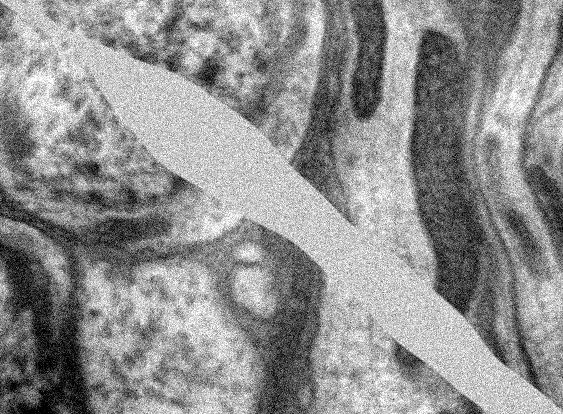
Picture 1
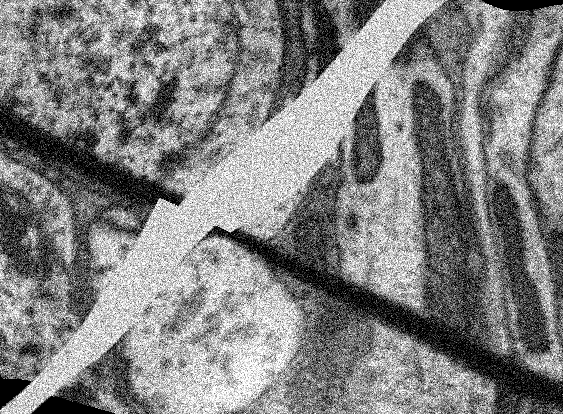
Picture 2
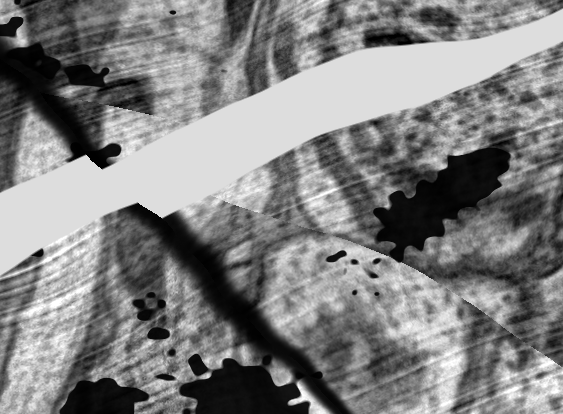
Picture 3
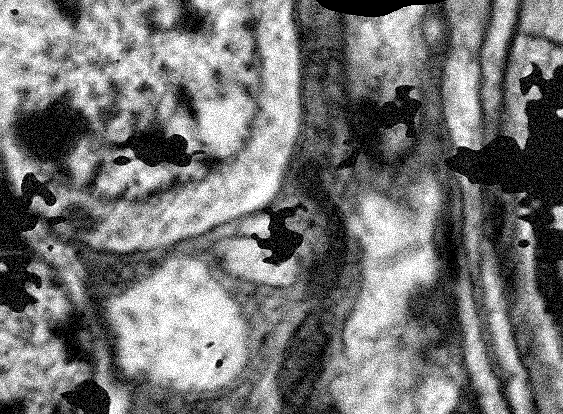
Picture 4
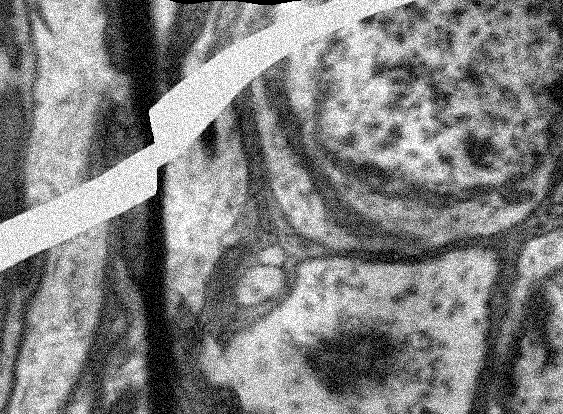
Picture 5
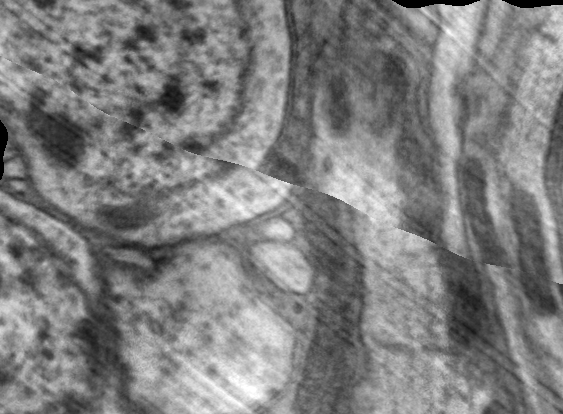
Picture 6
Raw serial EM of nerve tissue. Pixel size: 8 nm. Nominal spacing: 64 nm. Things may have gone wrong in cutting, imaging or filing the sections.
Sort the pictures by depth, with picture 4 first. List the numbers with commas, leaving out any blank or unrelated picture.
4, 6, 2, 1, 5, 3

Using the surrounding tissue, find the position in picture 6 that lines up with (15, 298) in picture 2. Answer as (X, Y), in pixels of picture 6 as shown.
(29, 321)

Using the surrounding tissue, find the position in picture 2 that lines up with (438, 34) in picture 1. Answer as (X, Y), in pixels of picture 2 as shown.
(427, 83)

